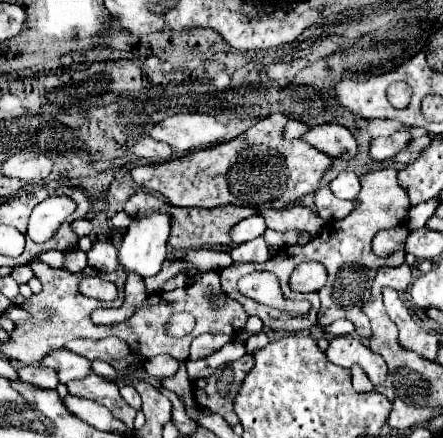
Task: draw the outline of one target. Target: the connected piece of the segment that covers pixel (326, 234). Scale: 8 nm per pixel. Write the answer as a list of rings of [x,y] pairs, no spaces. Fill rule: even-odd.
[[[379,169],[373,173],[363,175],[361,179],[361,191],[357,197],[357,207],[339,221],[331,221],[325,225],[325,229],[313,237],[307,245],[293,245],[293,247],[281,247],[275,255],[275,259],[269,259],[265,263],[259,265],[251,265],[251,263],[233,263],[225,269],[219,271],[221,275],[221,287],[223,291],[227,291],[227,295],[231,295],[233,299],[237,299],[245,311],[249,315],[257,315],[261,317],[261,321],[265,326],[269,326],[274,330],[283,330],[287,332],[296,332],[309,329],[318,324],[318,311],[319,323],[321,325],[329,325],[337,319],[349,319],[355,325],[355,333],[359,337],[371,337],[371,327],[367,323],[367,317],[361,313],[361,305],[363,301],[367,301],[369,293],[371,293],[371,285],[375,279],[375,271],[377,267],[397,267],[401,263],[405,263],[405,253],[403,251],[395,251],[387,257],[377,257],[371,249],[371,241],[373,237],[383,231],[383,229],[393,229],[401,223],[405,223],[403,219],[407,219],[409,213],[409,199],[407,193],[399,187],[397,183],[397,169]],[[305,261],[319,261],[325,265],[327,269],[327,283],[319,289],[319,296],[316,292],[308,294],[300,294],[291,291],[289,287],[289,278],[295,267],[299,263]],[[253,271],[269,271],[277,276],[280,281],[281,289],[284,297],[292,300],[307,300],[311,303],[311,309],[305,316],[289,316],[286,312],[265,307],[253,299],[245,299],[243,295],[237,293],[237,281]],[[321,297],[321,309],[320,299]]]

